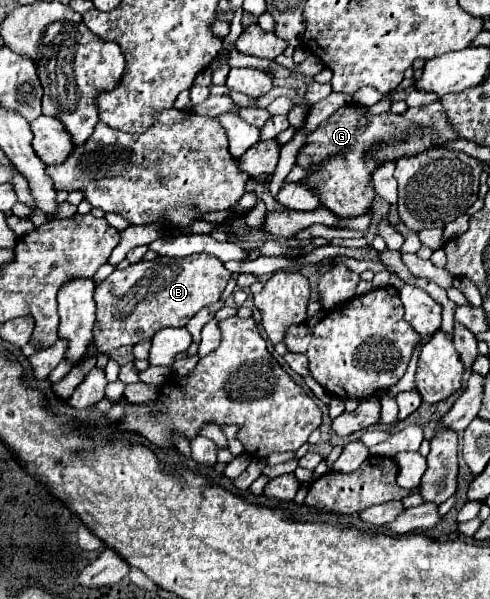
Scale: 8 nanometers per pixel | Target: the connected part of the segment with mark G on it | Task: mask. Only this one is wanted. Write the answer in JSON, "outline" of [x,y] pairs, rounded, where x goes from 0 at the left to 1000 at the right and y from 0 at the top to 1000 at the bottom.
{"outline":[[[898,167],[869,177],[833,180],[824,190],[804,190],[800,184],[784,190],[751,190],[743,177],[714,170],[690,180],[645,217],[624,224],[624,240],[608,254],[604,274],[620,284],[649,277],[649,284],[629,290],[616,304],[649,324],[653,344],[702,367],[755,354],[763,337],[759,290],[771,280],[771,270],[804,270],[927,234],[935,234],[935,224],[927,224]]]}

